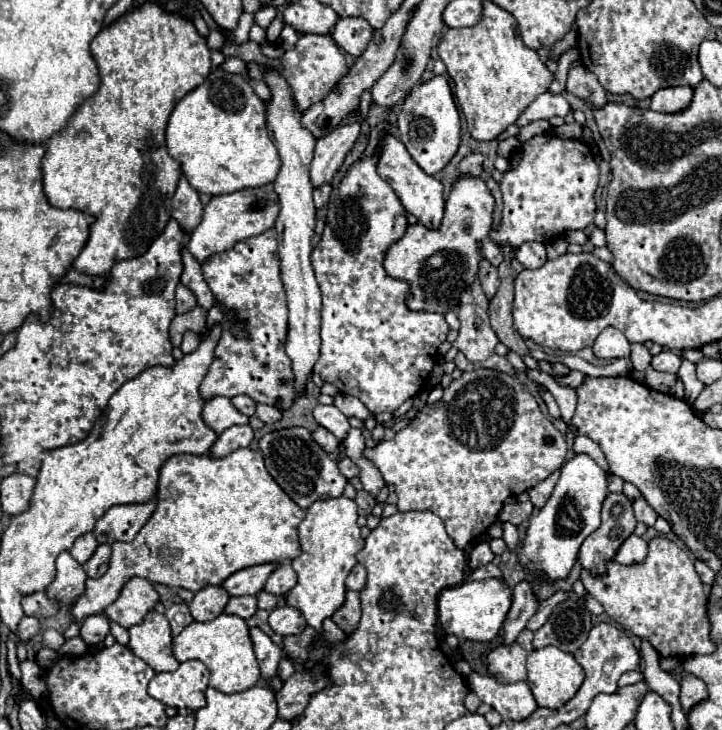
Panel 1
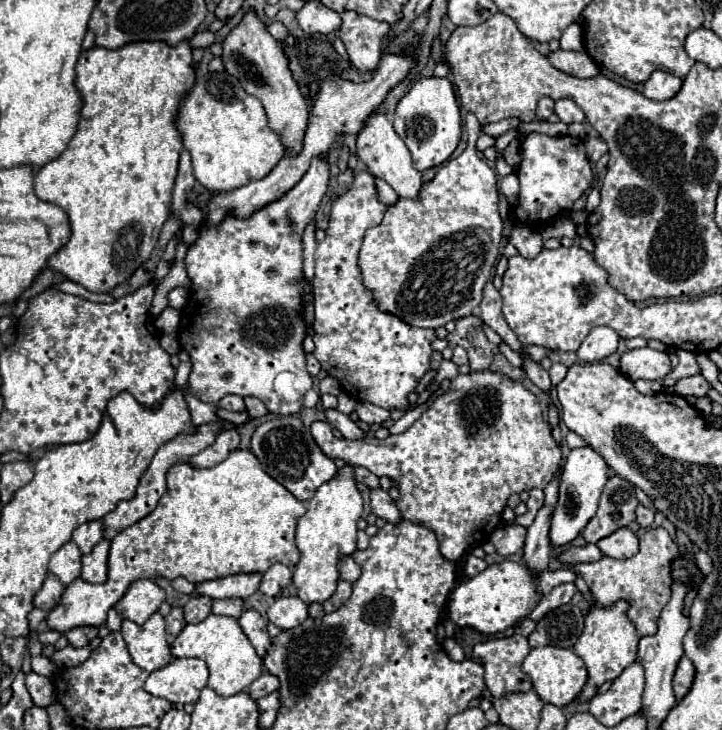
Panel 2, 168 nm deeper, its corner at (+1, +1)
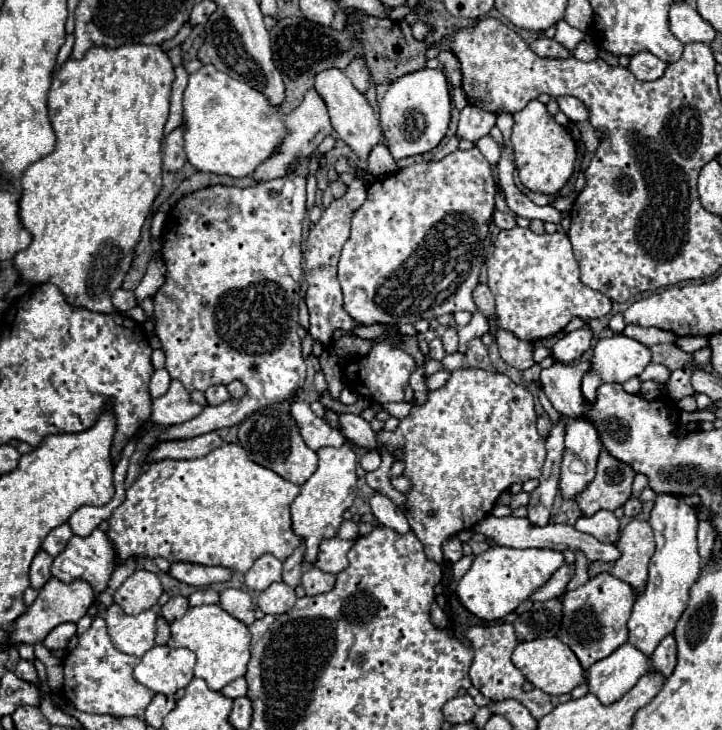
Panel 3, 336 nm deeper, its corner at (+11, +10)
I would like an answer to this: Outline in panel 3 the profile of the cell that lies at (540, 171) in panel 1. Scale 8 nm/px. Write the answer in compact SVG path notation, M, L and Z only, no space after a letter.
M530 101L522 111L514 113L514 131L510 141L514 149L514 161L520 173L520 183L526 189L554 195L568 183L576 163L576 143L570 131L558 125L540 101Z

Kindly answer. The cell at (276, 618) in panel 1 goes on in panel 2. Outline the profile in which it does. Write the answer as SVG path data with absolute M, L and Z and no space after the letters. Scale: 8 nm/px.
M280 596L268 606L268 620L280 630L290 630L308 618L308 606L298 596Z

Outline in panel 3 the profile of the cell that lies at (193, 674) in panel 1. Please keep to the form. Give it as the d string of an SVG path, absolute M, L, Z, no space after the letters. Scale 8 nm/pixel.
M154 645L136 665L134 679L154 693L174 695L192 681L194 665L196 655L190 649Z

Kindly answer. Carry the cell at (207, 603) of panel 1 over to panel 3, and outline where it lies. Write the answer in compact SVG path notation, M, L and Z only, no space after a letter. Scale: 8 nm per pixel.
M176 595L176 597L170 597L170 601L160 609L160 613L162 613L162 617L166 619L166 621L174 621L174 619L180 619L180 617L184 617L184 613L190 609L190 605L188 605L188 597L184 597L184 595Z

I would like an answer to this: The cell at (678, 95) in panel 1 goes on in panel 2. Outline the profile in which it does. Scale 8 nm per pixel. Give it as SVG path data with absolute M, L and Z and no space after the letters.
M656 70L644 82L644 96L650 100L666 100L672 98L682 88L682 80L670 72Z

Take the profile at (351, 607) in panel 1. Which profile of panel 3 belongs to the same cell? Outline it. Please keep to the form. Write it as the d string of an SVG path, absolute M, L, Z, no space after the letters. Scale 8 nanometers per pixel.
M310 567L302 575L302 587L306 589L306 595L328 593L328 591L334 589L334 583L336 583L336 575L324 573L324 571L316 569L316 567Z

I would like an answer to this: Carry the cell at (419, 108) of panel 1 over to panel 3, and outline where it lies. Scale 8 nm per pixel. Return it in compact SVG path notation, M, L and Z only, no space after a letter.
M420 69L396 79L384 99L380 101L380 123L388 139L392 157L404 159L432 151L446 135L451 119L452 101L448 95L448 81L442 69Z

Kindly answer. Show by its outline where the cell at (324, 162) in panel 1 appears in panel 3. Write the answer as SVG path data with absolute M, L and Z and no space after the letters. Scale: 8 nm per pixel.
M290 173L280 179L264 181L246 189L238 187L226 187L226 185L214 185L200 189L196 193L190 193L178 201L178 207L174 207L168 213L162 239L164 239L164 261L166 261L166 283L162 289L154 295L154 317L156 317L156 335L162 341L162 351L166 353L166 369L172 379L182 381L182 385L192 393L192 391L206 391L210 385L228 385L232 381L242 381L248 387L248 393L242 397L242 413L234 415L232 425L238 425L244 417L250 413L272 405L280 403L286 399L292 399L296 389L304 385L306 379L306 363L302 359L300 351L300 337L298 337L298 299L300 299L300 279L302 279L302 221L306 215L306 179L302 175Z

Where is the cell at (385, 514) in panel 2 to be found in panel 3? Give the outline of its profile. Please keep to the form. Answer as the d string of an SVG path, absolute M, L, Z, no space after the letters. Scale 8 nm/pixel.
M376 491L370 499L370 507L372 507L372 513L378 519L378 523L382 523L382 525L386 525L398 533L410 531L410 525L408 525L404 513L384 493Z

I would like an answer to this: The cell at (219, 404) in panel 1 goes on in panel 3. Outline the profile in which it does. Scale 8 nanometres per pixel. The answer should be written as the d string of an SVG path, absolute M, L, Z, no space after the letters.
M172 381L166 395L154 399L152 405L152 421L162 427L170 427L176 423L184 423L200 413L200 405L190 399L190 393L184 389L180 381Z

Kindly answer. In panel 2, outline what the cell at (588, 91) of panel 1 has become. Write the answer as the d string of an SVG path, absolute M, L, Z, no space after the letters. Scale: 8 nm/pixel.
M556 50L548 54L548 60L554 68L570 74L570 76L582 76L590 78L598 74L596 62L586 54L586 52L566 52L566 50Z

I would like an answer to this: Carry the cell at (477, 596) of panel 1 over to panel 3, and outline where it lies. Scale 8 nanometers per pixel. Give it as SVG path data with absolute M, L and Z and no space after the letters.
M494 545L474 559L472 567L458 581L454 593L472 615L476 615L482 621L496 621L512 613L562 565L564 565L562 553L552 549L512 549Z

